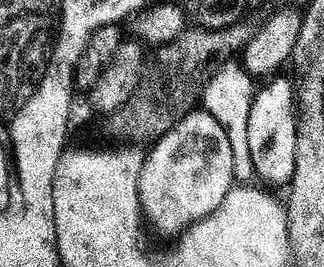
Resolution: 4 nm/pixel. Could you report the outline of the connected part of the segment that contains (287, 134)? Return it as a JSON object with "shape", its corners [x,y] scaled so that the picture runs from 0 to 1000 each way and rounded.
{"shape":[[[864,281],[830,300],[815,337],[787,352],[781,408],[772,416],[769,551],[781,599],[781,640],[793,667],[815,674],[812,689],[898,697],[907,670],[907,551],[920,551],[920,491],[914,487],[914,326],[886,285]]]}

